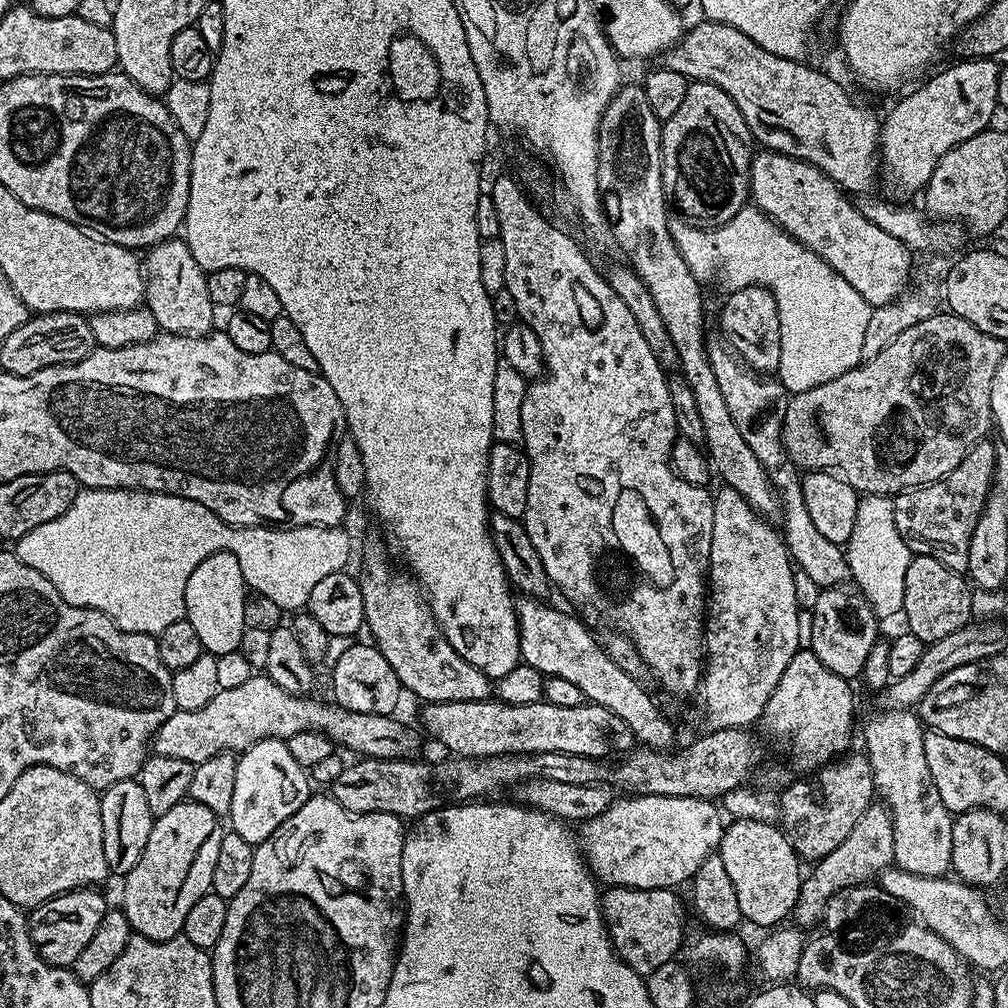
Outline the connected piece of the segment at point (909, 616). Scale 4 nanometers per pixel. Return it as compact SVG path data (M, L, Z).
M919 554L904 565L902 608L907 631L914 633L924 645L954 634L973 619L972 594L969 581L951 563L939 560L935 554Z

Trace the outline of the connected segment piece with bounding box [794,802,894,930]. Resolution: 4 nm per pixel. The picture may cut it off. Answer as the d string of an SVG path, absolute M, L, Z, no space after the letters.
M874 802L858 818L854 830L846 834L846 842L838 846L838 850L830 850L821 860L815 861L811 865L812 873L803 877L796 903L794 920L801 929L808 930L811 924L819 925L824 919L826 902L838 890L843 888L853 888L856 884L867 884L875 881L880 873L886 868L893 867L894 864L894 826L892 825L892 815L888 813L887 807L883 803Z

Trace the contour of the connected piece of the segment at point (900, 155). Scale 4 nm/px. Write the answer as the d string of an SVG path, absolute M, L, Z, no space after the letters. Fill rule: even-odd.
M960 58L957 64L942 69L937 76L929 75L916 86L921 88L902 97L889 110L888 117L883 117L880 125L878 172L882 184L893 192L893 197L923 193L942 154L958 146L958 142L974 138L974 134L983 132L993 123L992 115L998 112L998 78L1001 69L1001 65L996 63L992 58Z

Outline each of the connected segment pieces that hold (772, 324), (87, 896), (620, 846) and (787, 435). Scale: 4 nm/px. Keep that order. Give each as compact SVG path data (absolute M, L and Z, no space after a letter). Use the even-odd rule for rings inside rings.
M751 284L729 291L727 295L720 308L720 328L728 339L727 347L755 372L775 373L782 358L782 330L774 294L770 294L770 290L761 284Z
M90 887L77 888L75 892L64 892L61 896L55 896L54 899L47 900L45 904L31 909L28 916L28 933L34 942L36 952L47 964L56 964L60 968L71 966L78 958L78 954L82 954L82 949L90 942L90 938L94 938L94 934L98 931L98 926L109 907L109 901L104 901L100 890Z
M639 794L629 795L626 799L629 800L613 799L605 812L583 821L578 828L582 855L601 885L676 890L679 884L687 885L698 866L719 849L726 820L713 801Z
M947 310L941 311L937 315L910 326L910 330L902 330L902 334L898 334L898 338L894 338L894 342L890 342L890 346L886 346L882 354L864 360L856 368L846 370L846 374L838 374L838 378L830 378L830 382L822 382L822 386L814 386L814 390L802 390L795 393L788 401L782 422L782 439L784 439L786 450L797 468L835 472L837 476L843 476L844 481L851 488L855 488L857 493L869 496L891 498L900 492L905 492L908 488L922 488L925 484L938 482L946 474L950 474L950 470L954 470L954 466L958 466L962 458L966 458L966 454L979 440L989 435L988 428L990 432L993 427L990 386L994 386L994 370L998 370L998 362L1002 362L1005 355L1005 341L978 330L978 326L966 322L966 318L958 318Z

